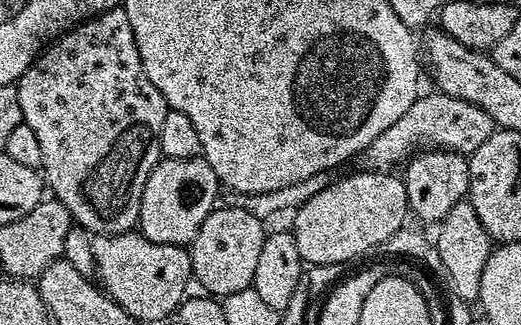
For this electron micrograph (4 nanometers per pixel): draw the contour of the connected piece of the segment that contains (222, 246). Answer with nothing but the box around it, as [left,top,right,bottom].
[188,204,267,296]

